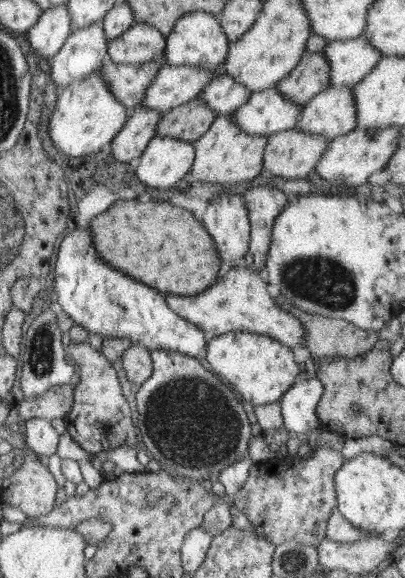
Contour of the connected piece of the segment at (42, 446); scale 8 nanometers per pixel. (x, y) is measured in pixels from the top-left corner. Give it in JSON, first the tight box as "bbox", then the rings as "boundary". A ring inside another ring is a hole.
{"bbox":[24,418,61,457],"boundary":[[[34,418],[24,422],[26,444],[38,455],[44,457],[56,454],[58,441],[61,436],[54,430],[50,421]]]}

